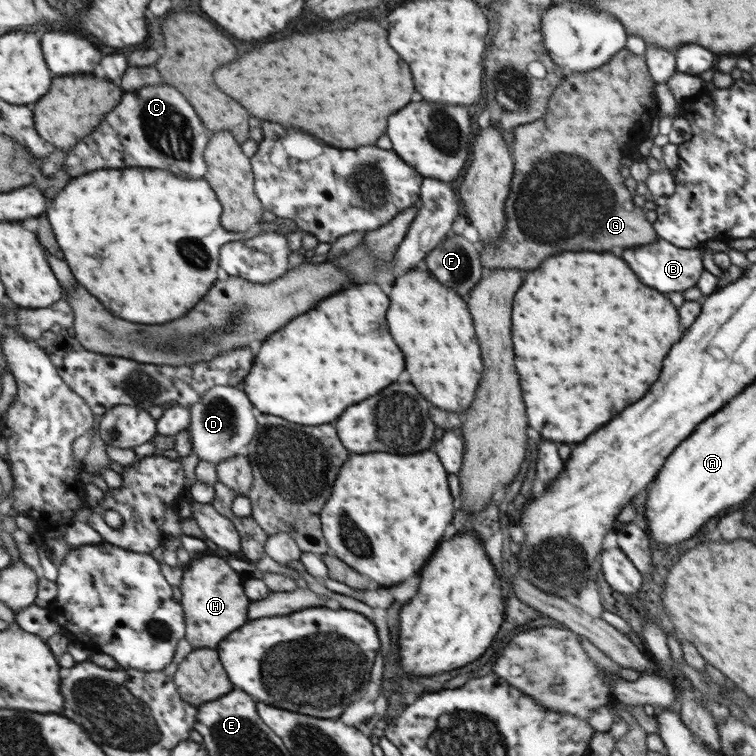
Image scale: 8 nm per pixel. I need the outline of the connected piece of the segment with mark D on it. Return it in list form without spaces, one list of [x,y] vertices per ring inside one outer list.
[[[216,386],[208,390],[201,398],[201,402],[189,408],[192,414],[192,421],[187,428],[190,432],[192,441],[191,452],[195,453],[199,460],[212,462],[218,465],[220,462],[227,461],[228,458],[240,456],[245,453],[247,446],[256,437],[259,422],[257,416],[253,414],[255,405],[243,388],[235,386]]]

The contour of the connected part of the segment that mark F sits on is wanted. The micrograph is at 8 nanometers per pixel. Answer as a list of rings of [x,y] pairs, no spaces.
[[[449,232],[438,244],[424,257],[426,269],[443,285],[465,294],[480,279],[479,242],[471,243],[462,235]]]

